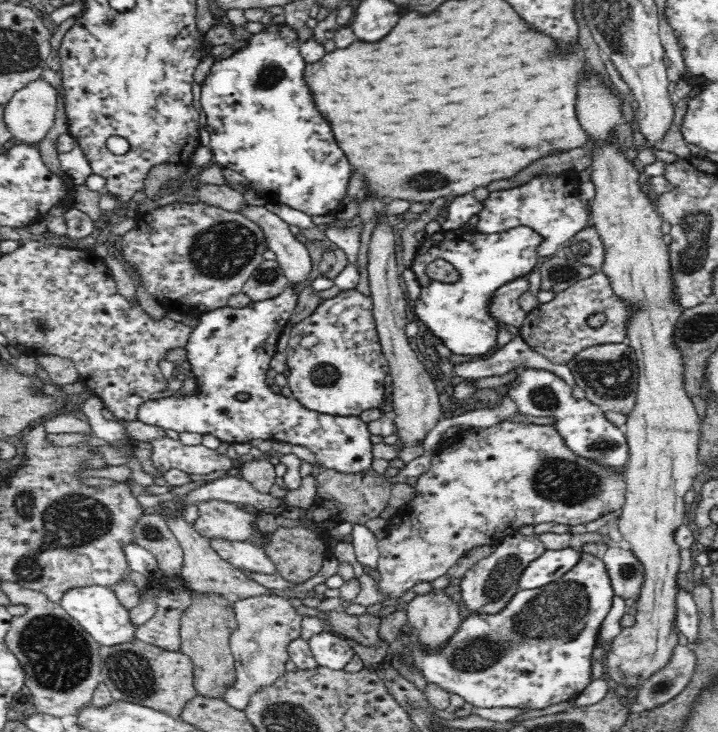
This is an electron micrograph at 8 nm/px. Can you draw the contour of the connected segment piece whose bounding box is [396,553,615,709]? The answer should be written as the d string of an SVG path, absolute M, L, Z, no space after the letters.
M587 553L582 554L580 562L570 572L567 572L564 576L561 576L558 580L554 582L549 582L540 588L533 588L530 590L518 590L516 591L507 602L504 608L501 608L498 612L494 614L490 613L474 613L472 611L468 616L462 619L460 626L455 630L455 633L445 642L442 643L440 648L427 648L423 646L422 641L418 641L416 635L414 634L414 627L410 623L405 623L403 626L398 628L397 636L400 638L406 638L409 640L410 646L402 644L402 650L396 654L396 658L400 659L402 663L406 666L412 666L418 674L421 674L424 679L429 684L434 684L442 690L450 693L456 694L464 698L465 702L470 702L475 708L493 708L493 707L504 707L512 706L522 706L526 708L528 706L532 709L542 709L550 704L558 704L563 700L568 700L571 698L576 698L581 691L583 691L592 682L590 680L591 676L591 657L592 652L597 646L597 634L601 628L602 621L608 616L610 608L612 608L612 602L614 600L615 592L608 576L605 564L602 562L601 557L592 557Z

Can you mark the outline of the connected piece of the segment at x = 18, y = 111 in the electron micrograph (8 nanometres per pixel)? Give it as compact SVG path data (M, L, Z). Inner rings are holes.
M42 75L17 90L4 105L4 121L11 138L28 143L44 140L54 126L56 104L58 91Z

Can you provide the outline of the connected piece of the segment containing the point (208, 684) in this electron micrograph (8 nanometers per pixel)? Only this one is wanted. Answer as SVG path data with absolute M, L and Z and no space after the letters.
M196 591L191 596L189 607L181 614L180 626L180 651L193 663L196 691L200 695L221 698L222 690L235 678L235 661L229 644L229 636L237 627L233 602L216 593Z

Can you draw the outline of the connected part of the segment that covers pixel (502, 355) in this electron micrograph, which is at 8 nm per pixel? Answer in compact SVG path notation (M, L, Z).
M520 335L514 336L509 343L489 359L454 363L447 366L446 369L452 370L464 381L473 381L479 378L488 378L488 376L500 376L508 372L510 368L516 368L516 365L519 365L516 372L528 367L554 371L570 388L577 386L576 380L567 366L564 364L559 366L550 361L548 357L536 352L526 344Z

